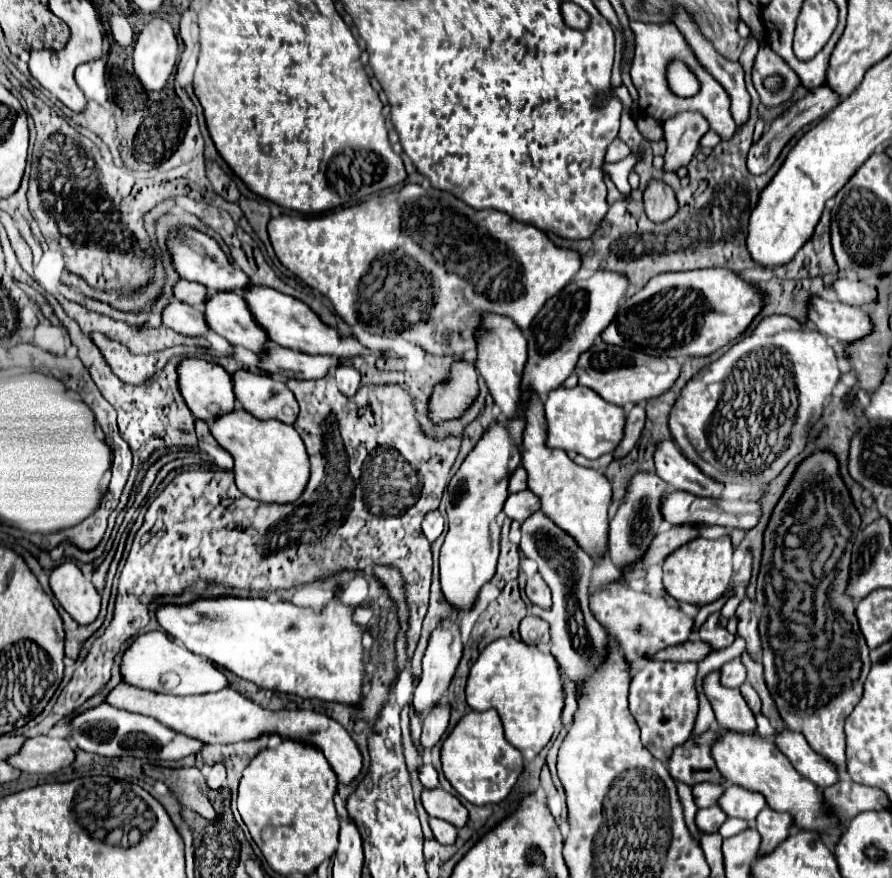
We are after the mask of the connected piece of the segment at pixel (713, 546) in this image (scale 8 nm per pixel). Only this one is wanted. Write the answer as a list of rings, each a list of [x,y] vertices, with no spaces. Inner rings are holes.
[[[722,535],[718,539],[698,537],[684,547],[678,547],[664,561],[664,587],[668,595],[672,595],[676,601],[686,601],[690,605],[706,605],[720,599],[732,579],[732,553],[734,547],[730,535]]]

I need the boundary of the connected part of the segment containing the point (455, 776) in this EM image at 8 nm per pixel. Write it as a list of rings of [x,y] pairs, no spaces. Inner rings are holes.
[[[494,709],[484,713],[470,711],[458,721],[442,745],[442,769],[452,787],[466,801],[474,805],[488,805],[500,803],[508,797],[510,789],[524,771],[524,757],[506,741],[500,715]]]

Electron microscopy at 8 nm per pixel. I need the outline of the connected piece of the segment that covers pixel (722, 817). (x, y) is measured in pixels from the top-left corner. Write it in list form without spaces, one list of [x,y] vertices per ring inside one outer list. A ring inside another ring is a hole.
[[[712,805],[712,807],[706,807],[706,809],[698,809],[696,813],[696,825],[702,829],[702,831],[708,831],[708,833],[716,833],[720,829],[720,825],[726,821],[726,813],[720,809],[720,805]]]

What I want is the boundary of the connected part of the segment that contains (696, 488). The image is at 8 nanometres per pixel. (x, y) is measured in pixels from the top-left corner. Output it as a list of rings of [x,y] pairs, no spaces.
[[[664,439],[654,449],[656,475],[670,483],[678,491],[686,491],[700,497],[720,497],[724,485],[706,477],[694,463],[690,463],[674,445],[672,439]]]

